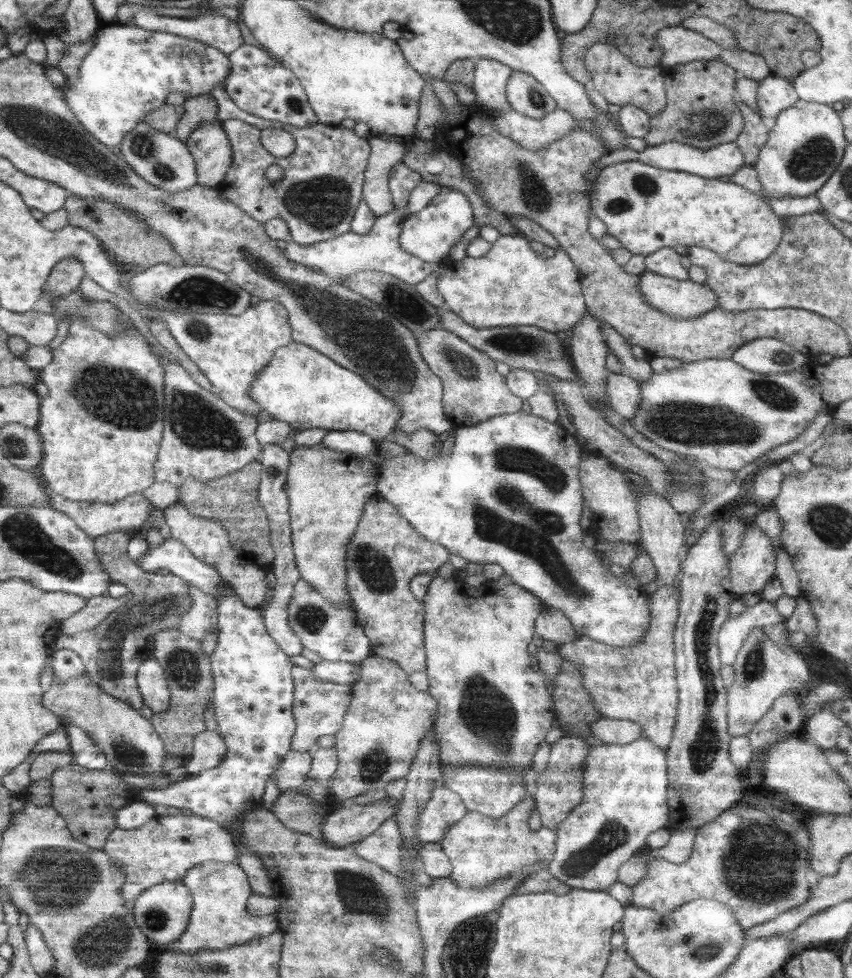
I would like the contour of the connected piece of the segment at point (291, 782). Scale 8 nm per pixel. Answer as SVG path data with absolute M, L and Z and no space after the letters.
M290 750L283 758L280 768L270 778L280 787L280 791L298 791L308 781L308 771L312 766L311 752Z

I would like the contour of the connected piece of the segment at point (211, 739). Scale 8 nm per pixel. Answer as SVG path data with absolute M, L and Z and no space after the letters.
M208 729L195 736L192 748L192 755L185 766L189 775L196 775L204 770L216 768L226 755L224 739L218 732Z

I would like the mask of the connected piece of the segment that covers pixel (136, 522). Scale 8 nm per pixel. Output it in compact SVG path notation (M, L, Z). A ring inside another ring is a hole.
M43 480L41 487L44 492L49 496L49 506L59 510L61 513L67 514L72 520L81 528L88 537L98 538L106 536L110 533L124 531L127 533L136 533L139 528L147 521L149 512L156 509L155 506L141 493L134 493L128 495L122 500L104 504L101 502L88 502L88 501L72 501L56 494Z

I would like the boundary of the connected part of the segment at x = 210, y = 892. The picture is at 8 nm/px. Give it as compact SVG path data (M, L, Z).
M203 862L190 867L180 882L190 890L193 905L186 930L178 939L176 951L192 956L200 949L222 950L279 930L279 922L276 920L278 913L256 916L247 911L252 887L248 883L248 876L237 863Z

